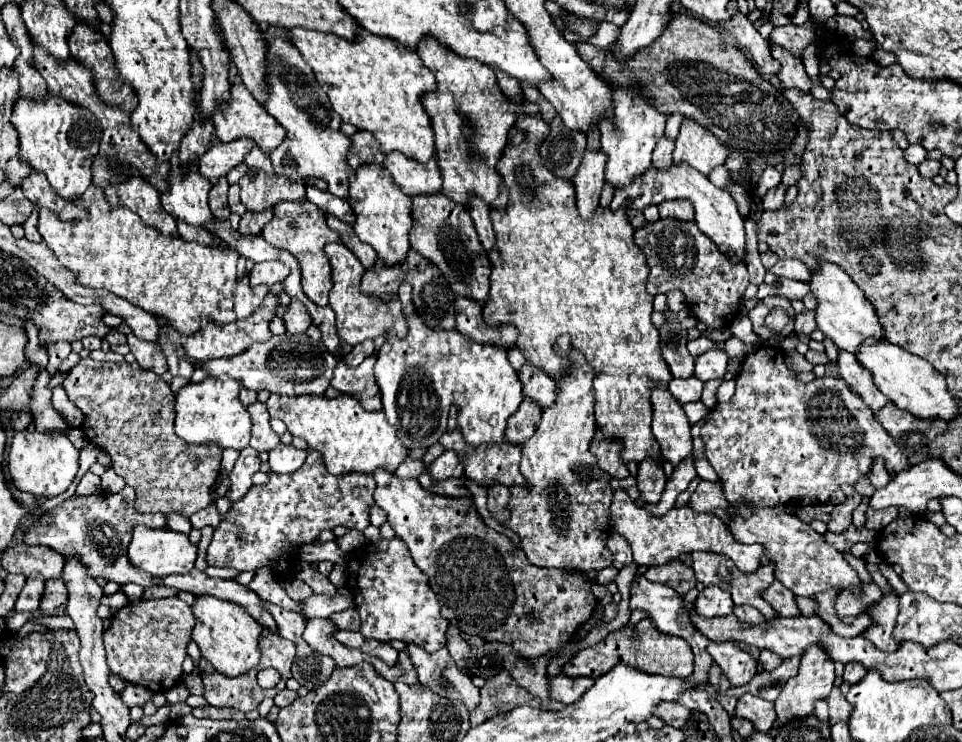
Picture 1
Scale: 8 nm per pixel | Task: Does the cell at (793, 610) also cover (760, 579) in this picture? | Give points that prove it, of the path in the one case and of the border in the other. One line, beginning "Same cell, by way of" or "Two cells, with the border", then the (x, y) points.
Two cells, with the border (776, 579), (773, 582), (773, 584), (771, 584), (771, 586), (769, 586), (765, 591), (762, 591), (762, 597), (777, 611), (778, 615)

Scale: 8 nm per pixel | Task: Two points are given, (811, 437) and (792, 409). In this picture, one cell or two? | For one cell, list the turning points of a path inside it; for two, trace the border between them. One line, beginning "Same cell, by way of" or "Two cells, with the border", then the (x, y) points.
Same cell, by way of (803, 426)

